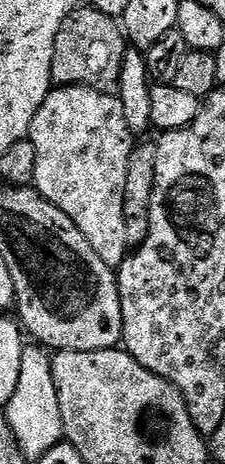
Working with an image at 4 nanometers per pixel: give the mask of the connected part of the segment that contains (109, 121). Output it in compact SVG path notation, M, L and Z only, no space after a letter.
M82 84L54 87L43 106L39 106L27 138L35 146L32 187L79 226L83 238L91 242L95 254L99 254L109 268L120 269L130 251L127 230L123 226L123 190L127 186L127 162L135 147L135 133L127 126L123 102L114 93L100 92Z

